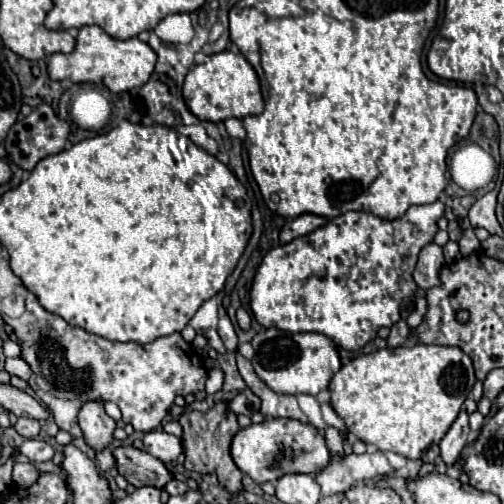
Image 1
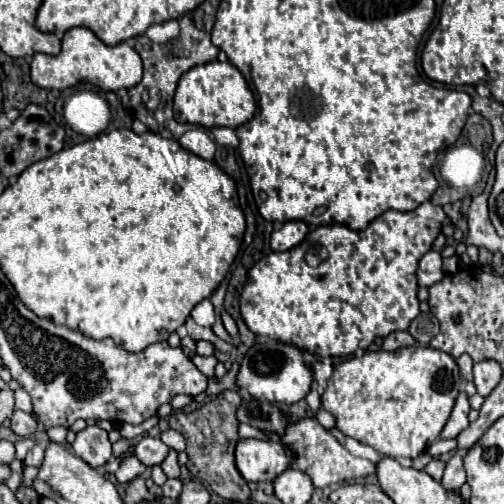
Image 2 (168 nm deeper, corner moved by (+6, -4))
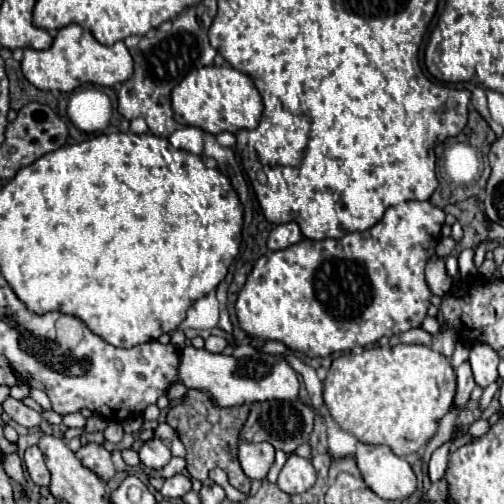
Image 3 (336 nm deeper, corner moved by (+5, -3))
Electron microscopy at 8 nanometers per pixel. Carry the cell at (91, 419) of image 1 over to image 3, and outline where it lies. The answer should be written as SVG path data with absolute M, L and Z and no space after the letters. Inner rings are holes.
M87 443L77 451L77 459L83 463L83 467L91 469L99 479L105 483L115 475L115 467L111 461L111 453L103 445Z

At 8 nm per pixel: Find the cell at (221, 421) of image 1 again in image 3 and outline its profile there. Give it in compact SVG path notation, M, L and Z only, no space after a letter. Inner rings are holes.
M189 389L183 401L175 407L169 409L167 413L167 423L177 431L181 443L187 449L187 471L193 479L205 481L209 471L213 467L221 467L229 475L229 483L239 489L241 493L249 493L249 477L243 473L239 461L237 461L237 443L239 443L239 431L249 415L249 407L231 407L221 411L219 407L213 407L209 395L197 389Z

